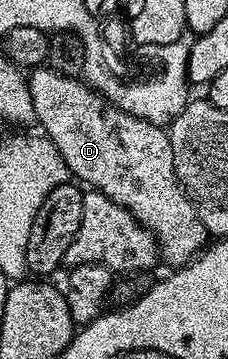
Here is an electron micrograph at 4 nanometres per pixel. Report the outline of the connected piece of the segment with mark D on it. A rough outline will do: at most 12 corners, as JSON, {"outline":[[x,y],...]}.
{"outline":[[48,65],[36,126],[74,180],[127,208],[162,264],[211,236],[164,126]]}

